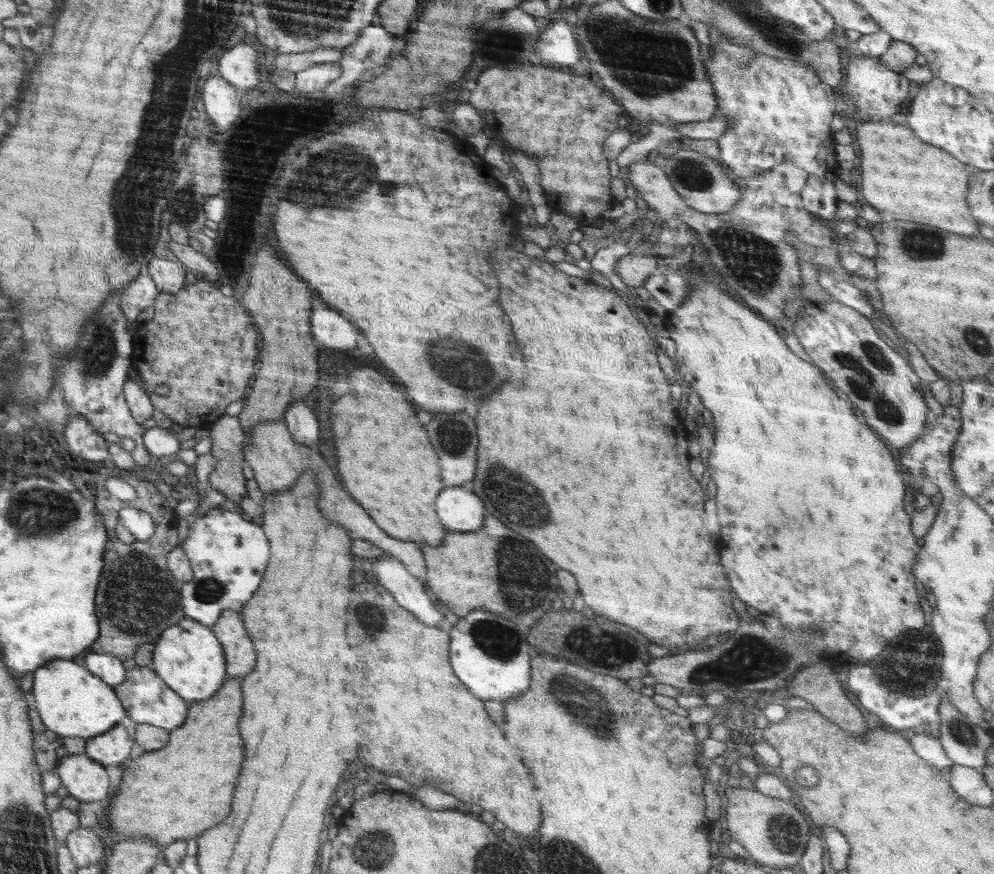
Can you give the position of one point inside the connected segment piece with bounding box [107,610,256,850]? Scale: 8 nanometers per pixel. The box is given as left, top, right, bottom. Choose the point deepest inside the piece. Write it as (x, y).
(177, 792)

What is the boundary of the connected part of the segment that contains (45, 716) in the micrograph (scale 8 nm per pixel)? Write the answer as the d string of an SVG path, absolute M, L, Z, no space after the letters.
M72 660L46 663L34 671L32 682L32 696L41 723L60 736L88 740L103 735L120 722L127 722L126 709L115 689L90 669L74 664Z

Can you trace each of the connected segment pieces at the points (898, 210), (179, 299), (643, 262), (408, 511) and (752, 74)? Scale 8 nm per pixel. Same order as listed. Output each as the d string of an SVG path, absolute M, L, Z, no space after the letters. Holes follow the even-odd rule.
M900 120L871 121L860 123L856 128L857 146L860 146L862 181L857 184L860 189L862 203L872 205L882 212L892 212L890 216L896 220L914 220L918 224L940 224L938 228L950 230L954 234L972 236L978 232L977 221L970 214L969 206L966 206L966 192L968 192L968 170L970 166L964 166L956 158L952 158L948 152L934 148L927 142L920 140Z
M210 281L185 284L174 294L160 292L153 306L153 319L138 324L138 330L134 334L134 370L142 378L143 389L154 409L164 412L173 423L180 424L183 428L210 428L212 423L225 415L229 404L244 398L248 380L255 374L258 365L258 329L243 303L234 297L223 295L218 285ZM160 384L168 385L167 394L154 393Z
M635 253L620 258L616 262L615 272L627 287L633 289L643 286L644 281L652 275L656 266L656 257L649 254L639 255Z
M368 366L352 370L348 376L348 384L352 386L354 392L342 396L330 410L330 428L338 456L338 472L346 482L346 490L372 516L372 520L384 532L388 532L388 536L420 546L442 543L449 531L440 523L433 506L438 492L444 488L440 480L438 456L430 446L422 424L416 420L416 414L412 416L412 404L404 400L404 396L388 378L384 378L374 368Z
M723 36L718 44L715 46L712 44L710 45L712 57L709 57L709 51L705 51L705 48L703 47L702 53L704 54L704 64L706 64L706 70L708 70L708 74L710 74L709 79L711 80L716 98L718 100L718 115L726 118L726 124L728 124L726 132L724 132L724 134L717 139L720 147L720 161L729 169L730 173L734 173L736 176L744 178L759 175L761 172L770 170L770 168L775 167L781 162L791 162L794 166L804 169L809 174L806 184L804 185L804 188L801 190L800 194L802 206L814 214L819 220L833 220L835 218L837 206L840 202L839 198L837 197L835 182L842 177L839 168L839 162L834 156L833 148L836 144L833 137L833 132L830 130L830 125L832 124L832 120L834 118L834 110L836 105L839 104L838 99L834 95L835 89L829 84L826 84L820 80L817 74L803 62L796 62L795 60L788 60L787 58L780 60L779 58L772 58L767 54L756 53L756 51L752 51L752 49L738 47L736 43L730 43L730 41L728 41L727 38L723 38Z

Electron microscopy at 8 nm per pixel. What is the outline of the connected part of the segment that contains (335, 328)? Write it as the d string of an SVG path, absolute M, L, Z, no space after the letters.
M316 308L309 316L311 333L317 343L330 348L354 348L358 330L346 318L342 318L336 310Z

